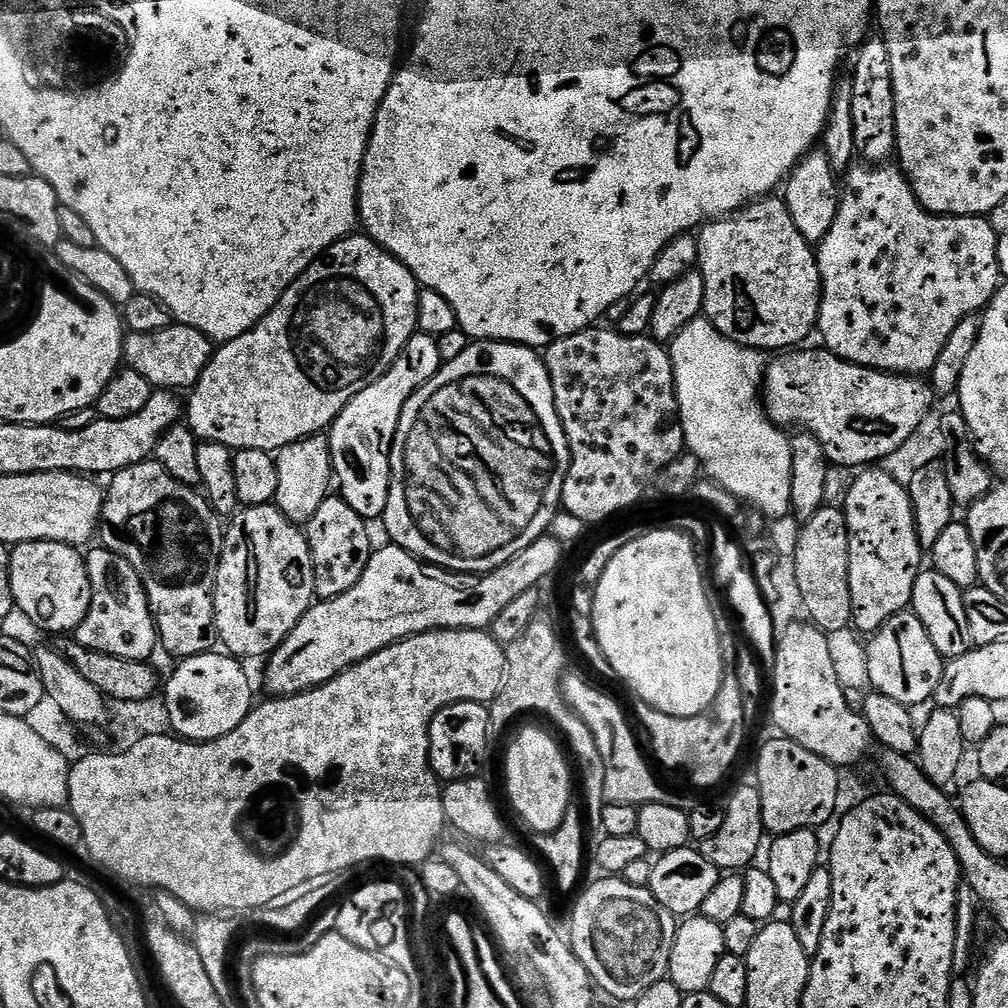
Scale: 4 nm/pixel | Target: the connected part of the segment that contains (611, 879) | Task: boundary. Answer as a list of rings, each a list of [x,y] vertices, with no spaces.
[[[616,874],[600,879],[604,880],[594,881],[584,893],[581,891],[575,897],[577,900],[572,908],[570,943],[582,966],[586,966],[586,970],[592,975],[592,983],[599,991],[601,988],[606,995],[613,996],[616,1000],[635,1002],[642,990],[650,990],[654,982],[667,977],[678,920],[656,901],[651,887],[630,886],[630,882]]]

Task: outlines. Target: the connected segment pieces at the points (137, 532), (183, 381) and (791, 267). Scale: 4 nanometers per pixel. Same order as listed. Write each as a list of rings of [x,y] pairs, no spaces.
[[[149,458],[141,464],[123,468],[111,480],[112,485],[104,492],[98,540],[103,547],[126,558],[139,574],[148,595],[152,620],[156,623],[158,642],[177,661],[213,651],[217,639],[214,594],[226,531],[221,517],[193,485],[178,482],[178,478],[171,476],[155,459]]]
[[[173,323],[172,327],[154,334],[131,333],[124,342],[123,359],[127,367],[146,377],[153,389],[188,390],[200,381],[201,374],[212,361],[213,351],[213,341],[206,334],[185,324]]]
[[[761,198],[754,200],[748,207],[740,209],[739,212],[727,218],[717,218],[705,223],[699,229],[696,241],[698,242],[698,270],[702,274],[702,282],[706,286],[703,315],[722,335],[747,348],[759,348],[761,350],[769,350],[768,348],[792,350],[797,346],[803,345],[800,343],[811,332],[813,335],[820,318],[820,268],[816,264],[816,252],[813,245],[808,244],[806,238],[802,238],[802,234],[798,234],[798,226],[794,226],[794,218],[790,218],[790,210],[783,199]]]

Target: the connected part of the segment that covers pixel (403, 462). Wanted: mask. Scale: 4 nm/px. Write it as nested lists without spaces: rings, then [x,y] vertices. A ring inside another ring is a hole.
[[[482,340],[469,343],[468,348],[462,350],[462,354],[458,354],[458,358],[441,363],[440,368],[434,374],[434,378],[430,378],[430,382],[423,384],[408,399],[406,406],[402,410],[402,418],[398,422],[398,430],[392,443],[392,457],[390,458],[392,481],[390,482],[390,490],[388,491],[386,510],[382,517],[388,531],[388,539],[391,543],[397,544],[399,548],[405,548],[410,555],[415,556],[417,560],[428,566],[437,564],[438,567],[449,568],[452,572],[476,572],[475,574],[493,572],[498,566],[510,562],[510,558],[522,554],[522,550],[526,550],[526,546],[533,544],[539,536],[545,535],[551,529],[552,520],[562,508],[560,495],[562,494],[562,486],[564,485],[569,462],[570,450],[566,442],[566,434],[564,433],[562,422],[558,418],[550,374],[546,370],[543,359],[533,349],[525,348],[522,344],[509,344],[498,340]],[[456,378],[462,378],[462,380],[468,382],[468,410],[478,409],[479,404],[484,408],[508,408],[506,412],[506,438],[514,438],[514,434],[530,434],[534,408],[540,414],[540,418],[542,418],[542,422],[544,422],[544,426],[548,430],[548,436],[552,438],[554,448],[558,452],[560,466],[558,466],[558,476],[554,478],[554,482],[550,486],[550,492],[546,496],[546,504],[542,506],[542,510],[536,516],[536,520],[460,520],[460,494],[468,486],[482,488],[482,480],[488,482],[488,478],[478,478],[480,484],[474,484],[476,478],[472,478],[472,474],[480,474],[480,470],[482,470],[480,468],[481,462],[478,462],[478,454],[464,440],[456,440],[458,436],[468,436],[466,430],[462,428],[462,422],[458,424],[444,410],[438,412],[434,408],[434,402],[432,402],[434,400],[432,392],[438,386],[442,386],[442,384],[446,384],[450,380],[456,380]],[[438,466],[464,466],[464,476],[468,476],[468,480],[440,480],[440,484],[412,484],[412,478],[414,478],[412,474],[438,472]],[[402,488],[412,488],[412,492],[442,492],[442,494],[422,494],[422,496],[434,498],[434,500],[430,500],[430,512],[426,512],[426,518],[434,518],[434,520],[410,520]]]

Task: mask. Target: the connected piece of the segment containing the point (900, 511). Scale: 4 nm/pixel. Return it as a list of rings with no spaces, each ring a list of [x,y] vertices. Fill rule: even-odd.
[[[880,468],[857,471],[856,481],[847,485],[842,496],[850,534],[851,627],[865,634],[878,631],[894,614],[911,609],[914,582],[922,571],[922,549],[907,487]]]

